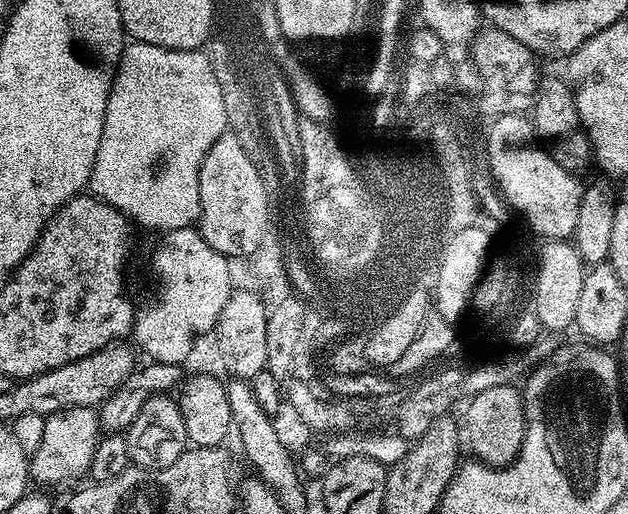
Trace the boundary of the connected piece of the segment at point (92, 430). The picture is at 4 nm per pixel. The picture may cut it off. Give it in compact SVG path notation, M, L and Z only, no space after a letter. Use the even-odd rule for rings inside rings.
M74 407L58 411L45 418L45 433L41 445L37 445L35 454L29 459L29 475L44 488L59 487L62 483L71 483L74 479L86 476L91 469L93 453L101 438L99 412L93 407Z

